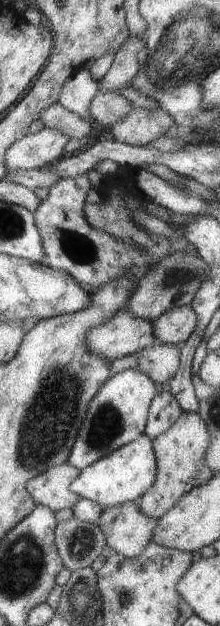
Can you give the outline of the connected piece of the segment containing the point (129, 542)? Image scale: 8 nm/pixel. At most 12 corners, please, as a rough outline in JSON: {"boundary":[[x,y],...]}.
{"boundary":[[135,500],[104,508],[98,525],[114,552],[141,554],[158,519]]}

